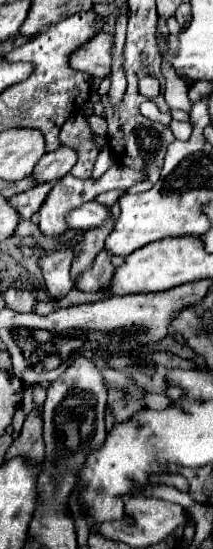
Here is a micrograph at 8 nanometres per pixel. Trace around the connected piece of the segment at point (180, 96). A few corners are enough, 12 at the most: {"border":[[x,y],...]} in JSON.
{"border":[[163,61],[165,101],[171,109],[189,115],[191,101],[185,85]]}

